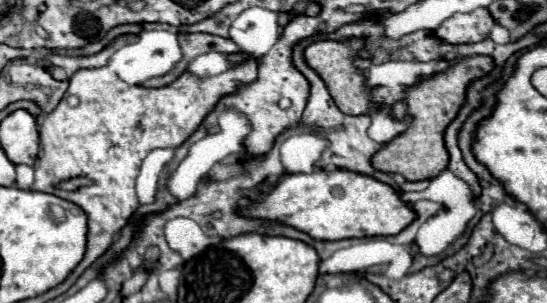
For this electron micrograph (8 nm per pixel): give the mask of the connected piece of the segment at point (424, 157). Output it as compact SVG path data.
M456 56L454 68L448 68L440 74L434 74L422 82L416 84L416 88L412 88L404 102L408 108L408 114L412 114L412 124L406 132L402 132L400 136L396 136L392 142L384 144L372 158L374 168L382 170L382 172L398 172L402 174L406 180L430 180L436 178L438 174L442 174L448 168L450 162L450 154L444 142L444 132L448 128L448 124L458 116L460 108L466 102L466 88L470 82L474 82L476 78L486 76L488 72L494 70L494 60L490 56Z

